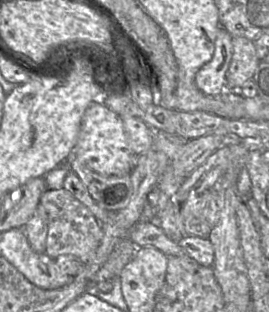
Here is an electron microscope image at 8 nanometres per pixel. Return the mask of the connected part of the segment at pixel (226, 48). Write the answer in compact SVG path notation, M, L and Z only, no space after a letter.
M220 28L212 59L195 75L195 85L204 95L219 96L225 90L226 73L233 55L232 38L229 32Z

